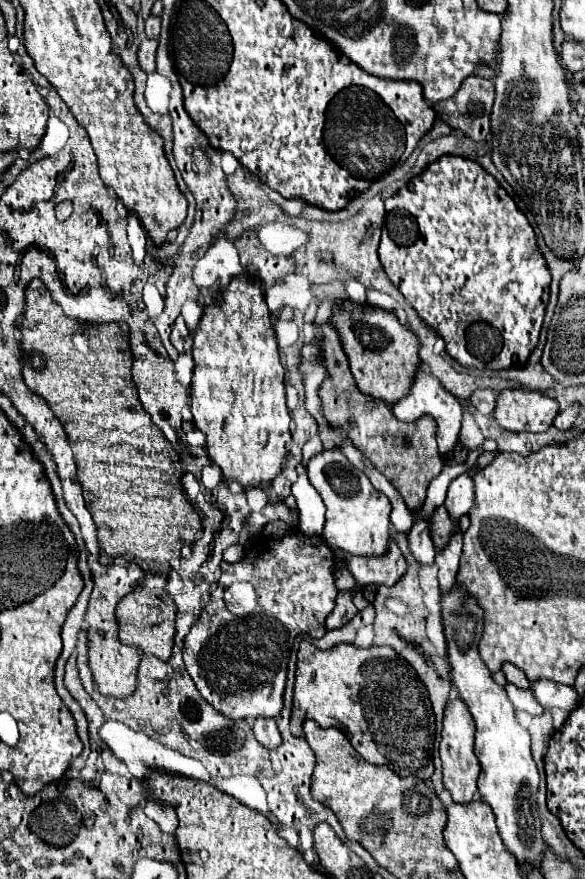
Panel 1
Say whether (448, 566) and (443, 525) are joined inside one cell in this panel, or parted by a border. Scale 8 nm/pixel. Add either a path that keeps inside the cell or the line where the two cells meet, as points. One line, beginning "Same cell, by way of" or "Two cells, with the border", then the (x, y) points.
Two cells, with the border (437, 550), (443, 549), (446, 545), (448, 545), (448, 543), (451, 541), (451, 538), (453, 538), (453, 536), (455, 536), (455, 534), (459, 532)

